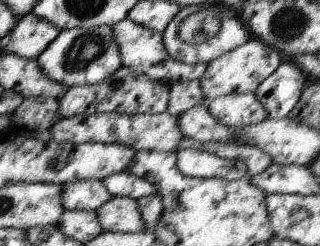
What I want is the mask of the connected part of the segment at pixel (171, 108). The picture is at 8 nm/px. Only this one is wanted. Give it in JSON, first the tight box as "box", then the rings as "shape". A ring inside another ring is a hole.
{"box":[167,80,207,116],"shape":[[[189,80],[186,82],[171,84],[169,89],[169,93],[167,96],[167,112],[172,116],[180,116],[184,111],[191,109],[192,107],[198,106],[202,101],[204,101],[204,105],[207,105],[207,101],[203,92],[201,91],[199,81]]]}

